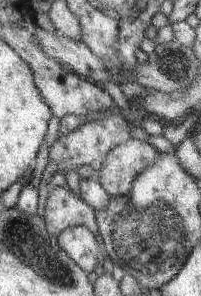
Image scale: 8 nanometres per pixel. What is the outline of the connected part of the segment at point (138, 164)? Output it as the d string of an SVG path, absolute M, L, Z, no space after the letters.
M130 138L107 154L106 164L97 174L97 179L111 197L127 195L132 182L148 166L152 166L159 156L160 153L154 146Z

